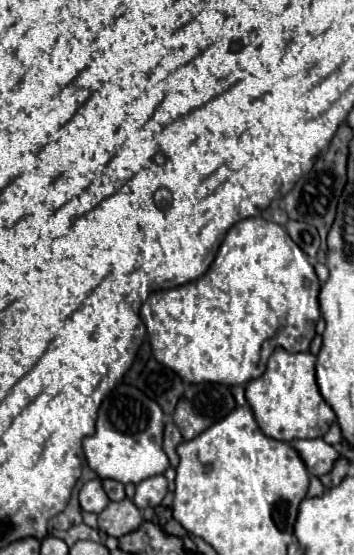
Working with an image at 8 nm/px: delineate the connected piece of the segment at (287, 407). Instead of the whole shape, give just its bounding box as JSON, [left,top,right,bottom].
[246,347,335,443]

